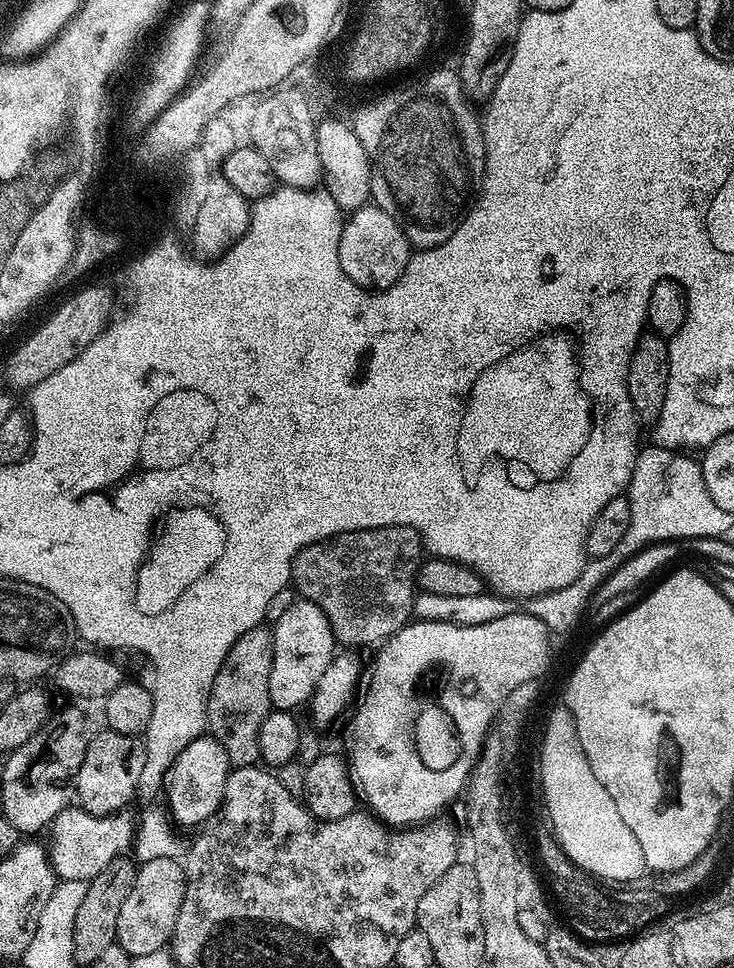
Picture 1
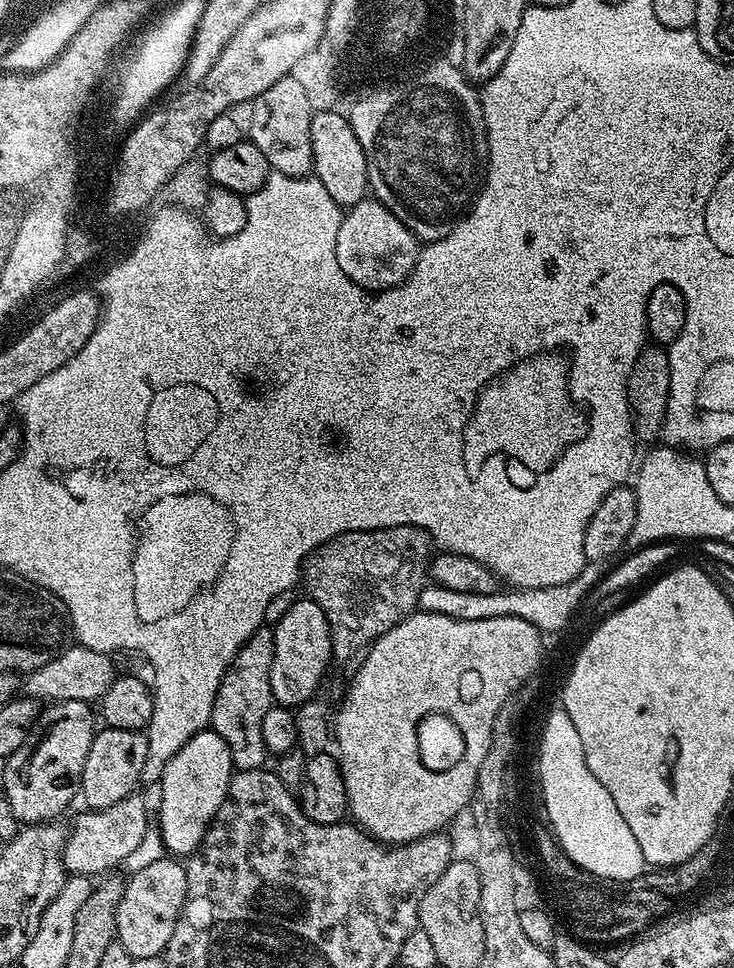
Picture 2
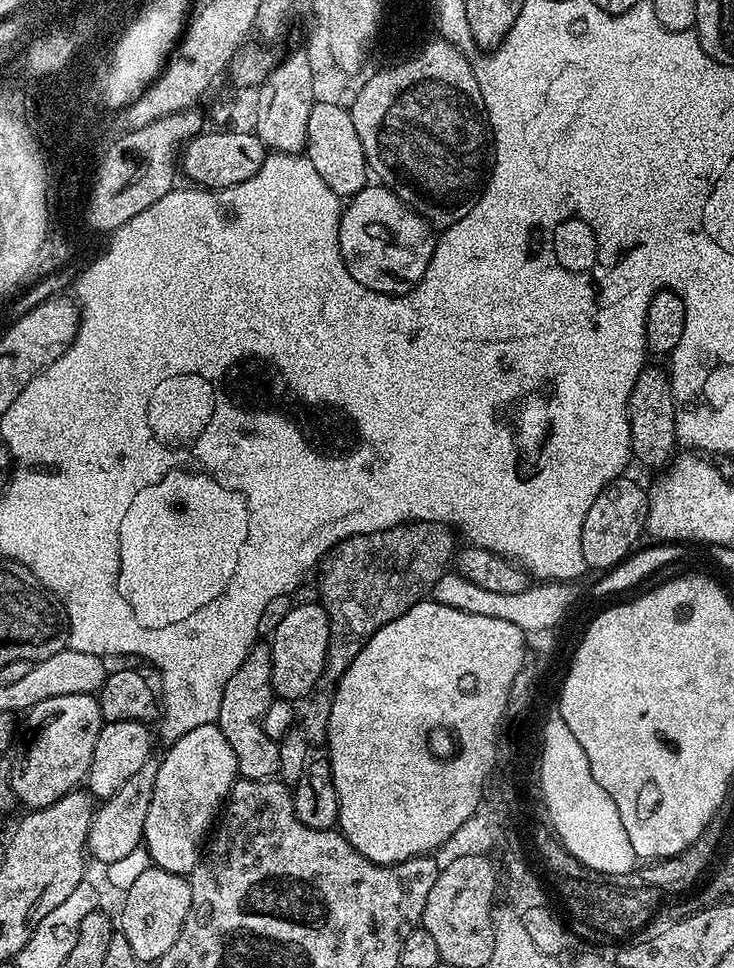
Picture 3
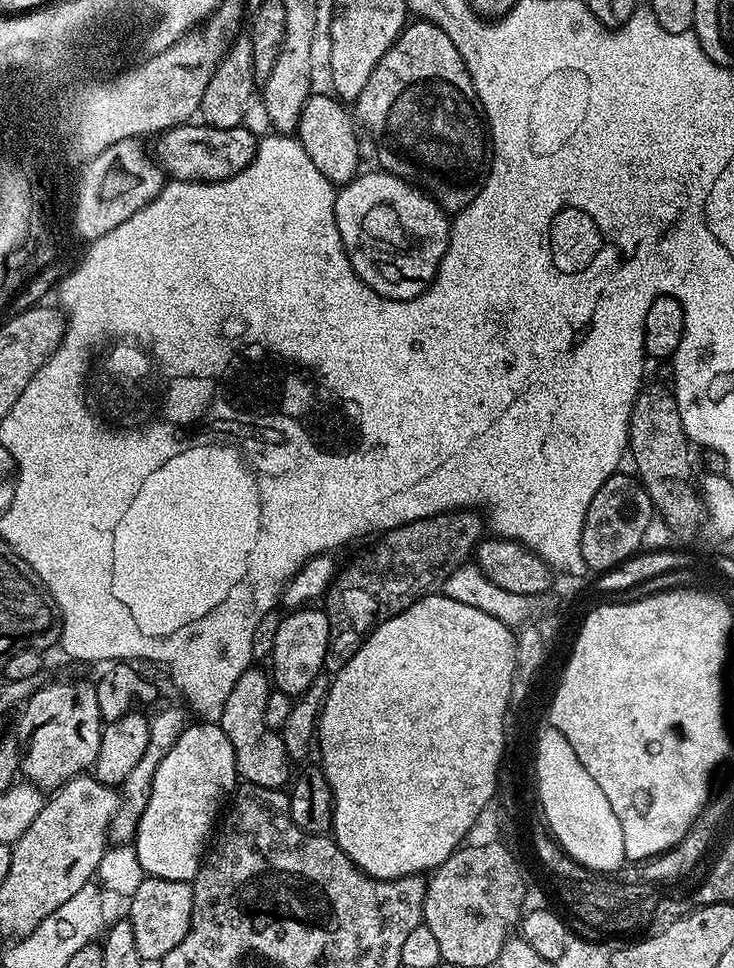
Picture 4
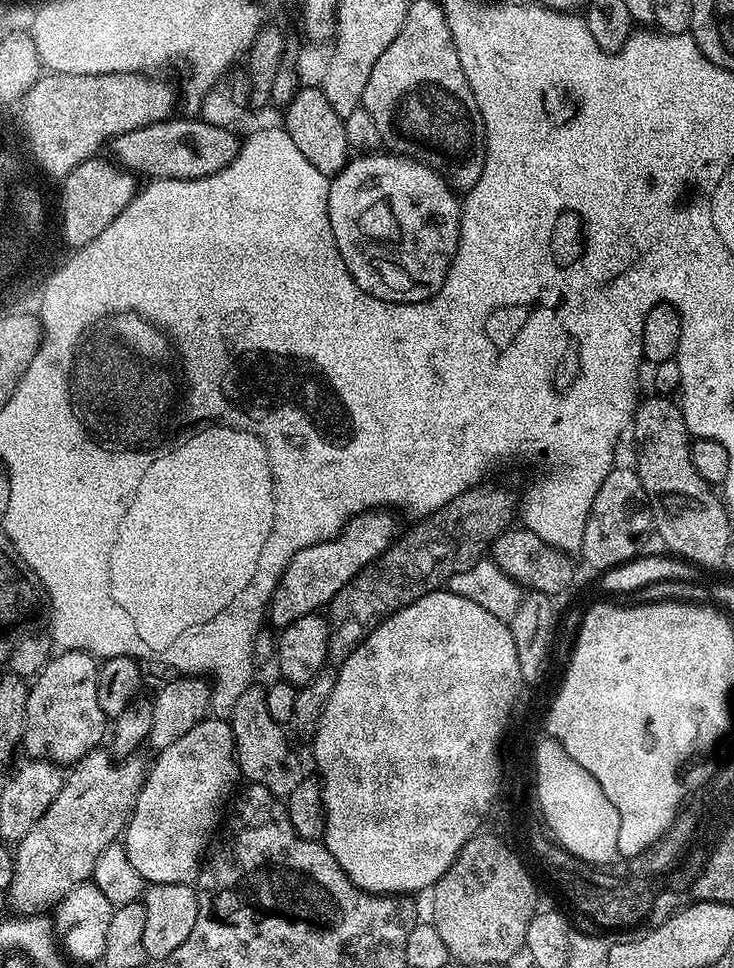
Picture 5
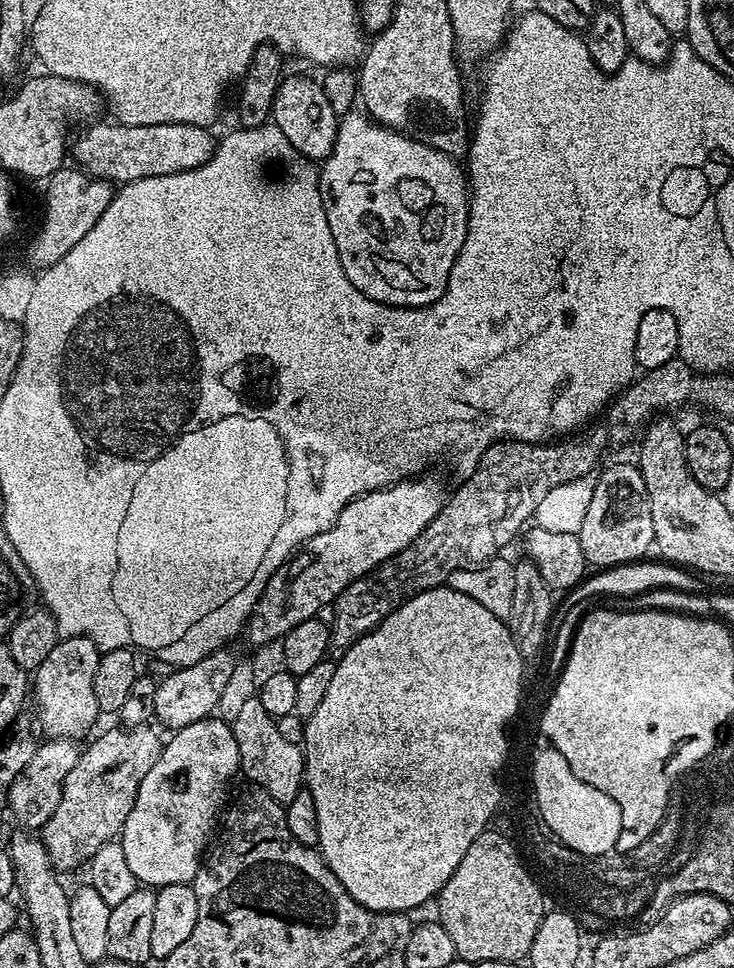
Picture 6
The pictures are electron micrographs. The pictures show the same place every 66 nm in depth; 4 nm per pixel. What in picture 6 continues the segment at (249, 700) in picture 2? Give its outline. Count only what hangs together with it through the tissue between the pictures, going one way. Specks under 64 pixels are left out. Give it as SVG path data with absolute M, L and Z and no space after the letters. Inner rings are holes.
M254 698L242 705L238 718L230 721L234 739L240 755L239 771L255 787L262 789L274 802L287 806L298 798L305 787L304 753L301 745L292 740L279 728L278 720L266 712L262 702Z

